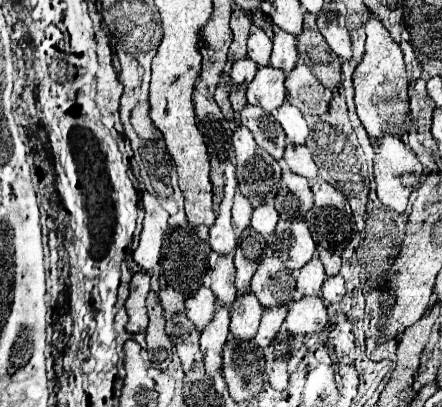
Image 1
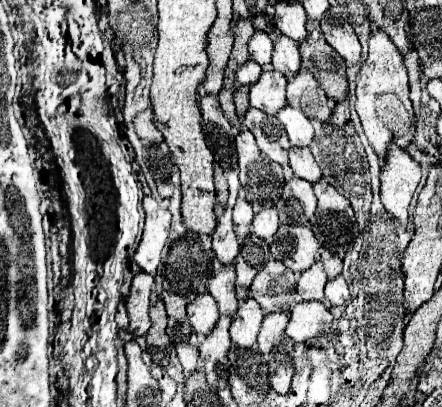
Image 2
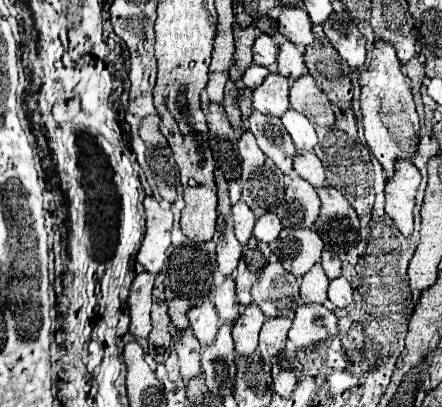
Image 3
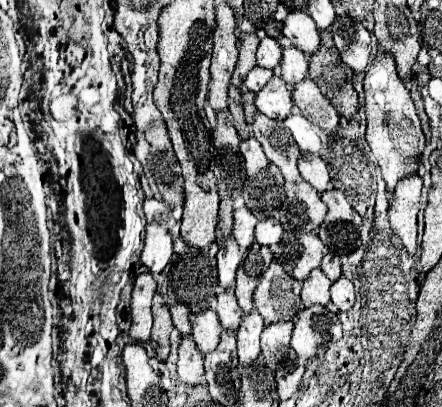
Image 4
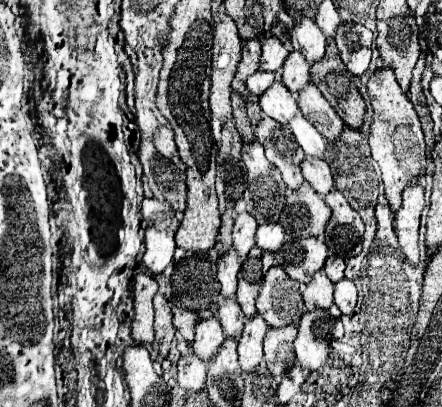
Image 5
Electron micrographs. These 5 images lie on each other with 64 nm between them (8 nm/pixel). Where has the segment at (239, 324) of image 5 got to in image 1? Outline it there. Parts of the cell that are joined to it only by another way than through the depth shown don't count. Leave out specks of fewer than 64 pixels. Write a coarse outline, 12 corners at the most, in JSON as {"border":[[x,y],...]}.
{"border":[[220,256],[212,268],[210,288],[218,304],[236,300],[232,256]]}

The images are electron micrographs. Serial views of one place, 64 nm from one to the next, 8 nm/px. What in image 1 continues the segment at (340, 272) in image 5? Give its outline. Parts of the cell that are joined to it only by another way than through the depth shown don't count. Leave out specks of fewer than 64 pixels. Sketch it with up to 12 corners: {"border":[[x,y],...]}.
{"border":[[322,248],[320,260],[328,276],[340,272],[340,256]]}

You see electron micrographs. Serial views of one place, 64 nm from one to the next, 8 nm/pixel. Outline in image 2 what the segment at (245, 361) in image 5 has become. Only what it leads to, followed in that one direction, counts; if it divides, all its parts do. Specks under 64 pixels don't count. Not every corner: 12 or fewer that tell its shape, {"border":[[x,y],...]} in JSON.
{"border":[[256,300],[242,302],[230,326],[232,342],[256,344],[264,312]]}

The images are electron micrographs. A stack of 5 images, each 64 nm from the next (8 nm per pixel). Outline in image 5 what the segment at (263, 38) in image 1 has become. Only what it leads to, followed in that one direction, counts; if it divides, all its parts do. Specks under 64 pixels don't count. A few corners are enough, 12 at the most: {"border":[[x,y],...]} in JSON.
{"border":[[276,38],[262,42],[260,70],[276,72],[288,50]]}

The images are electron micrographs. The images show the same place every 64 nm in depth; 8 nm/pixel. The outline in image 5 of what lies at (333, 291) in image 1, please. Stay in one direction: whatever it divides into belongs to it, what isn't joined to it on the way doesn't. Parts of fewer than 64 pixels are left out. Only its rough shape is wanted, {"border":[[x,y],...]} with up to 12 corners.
{"border":[[348,278],[336,282],[334,304],[342,314],[356,306],[356,284]]}

